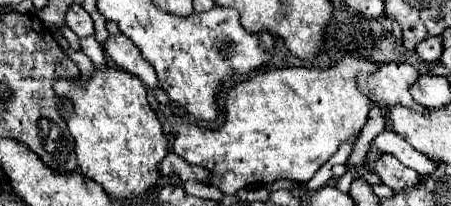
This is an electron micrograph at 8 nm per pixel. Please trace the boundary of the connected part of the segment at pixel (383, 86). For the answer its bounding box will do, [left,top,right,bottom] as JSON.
[359,64,429,128]

